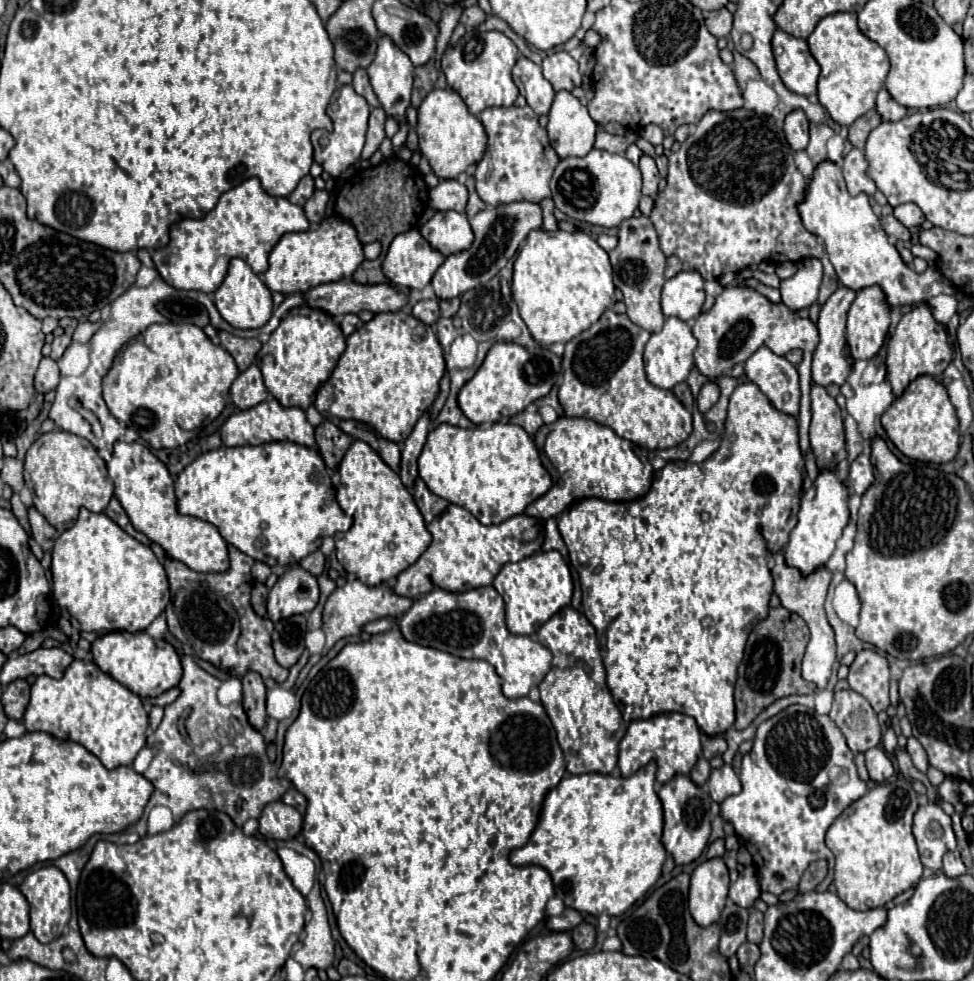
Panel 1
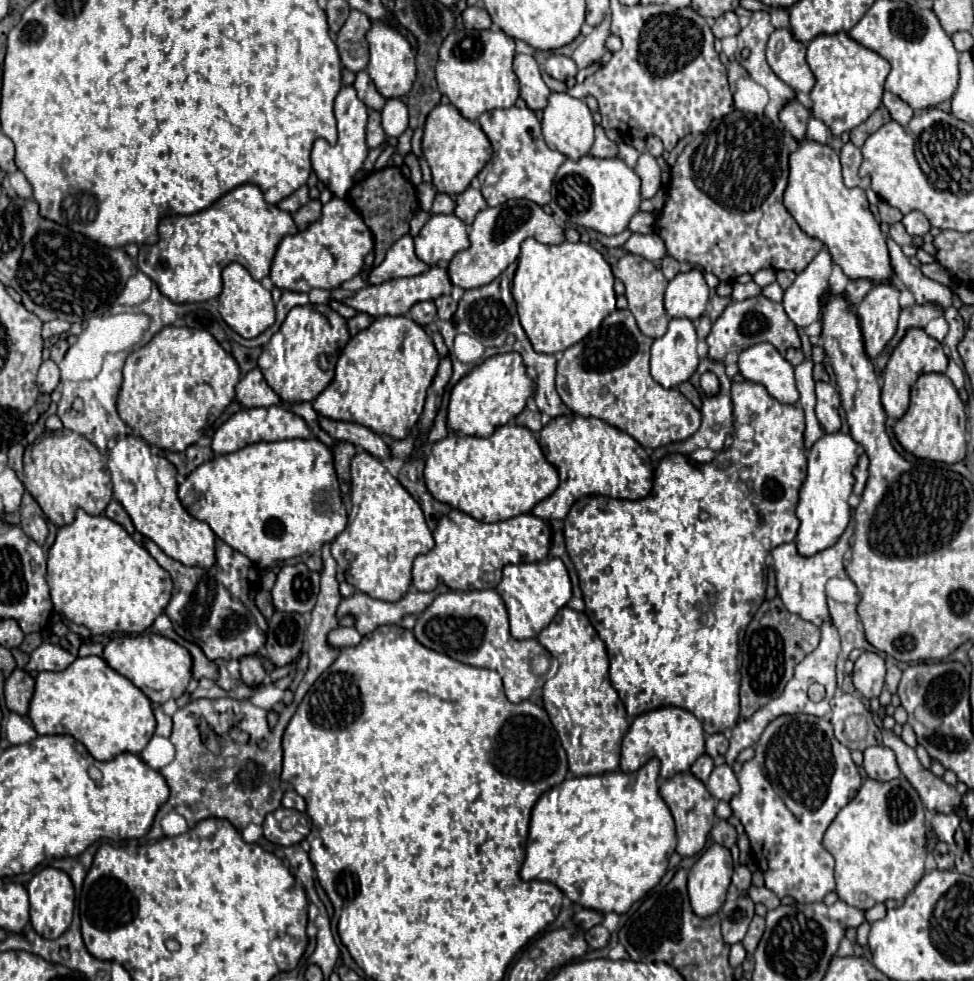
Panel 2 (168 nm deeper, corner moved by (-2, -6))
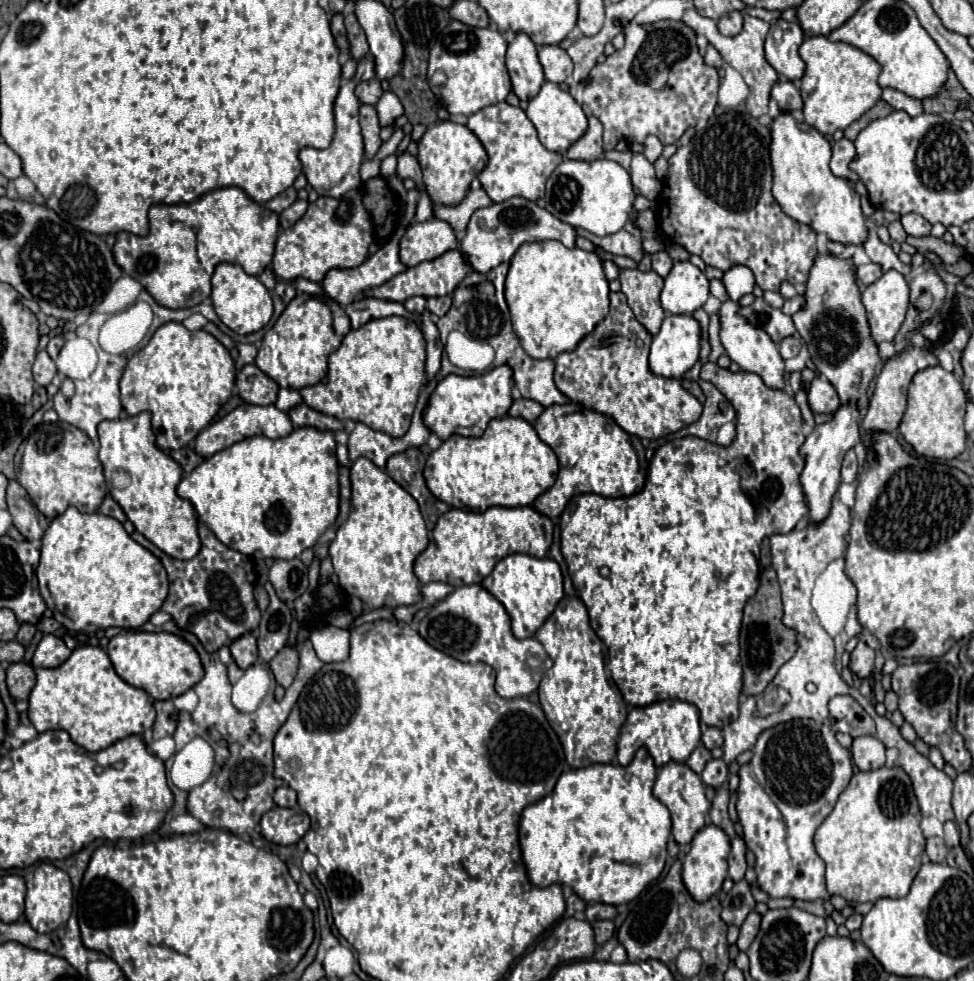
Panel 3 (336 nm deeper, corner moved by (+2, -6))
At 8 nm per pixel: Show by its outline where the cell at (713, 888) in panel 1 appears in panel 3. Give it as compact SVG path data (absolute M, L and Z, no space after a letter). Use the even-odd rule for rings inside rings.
M706 824L704 828L700 828L696 832L696 836L692 838L690 842L690 852L686 854L684 858L684 870L682 870L682 880L688 888L688 892L698 900L698 902L704 902L708 900L710 896L714 896L724 878L726 878L726 872L728 872L728 864L726 864L726 858L730 854L730 838L724 834L724 830L720 830L718 826L712 826L712 824Z

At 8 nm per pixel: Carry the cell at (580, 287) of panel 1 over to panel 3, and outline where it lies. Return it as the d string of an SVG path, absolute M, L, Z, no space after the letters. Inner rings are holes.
M532 242L522 244L518 252L510 260L510 270L506 276L504 296L510 308L510 318L514 332L532 358L556 358L562 352L572 352L578 342L590 334L598 322L608 314L608 280L602 270L602 262L594 252L586 252L580 248L566 248L560 242Z

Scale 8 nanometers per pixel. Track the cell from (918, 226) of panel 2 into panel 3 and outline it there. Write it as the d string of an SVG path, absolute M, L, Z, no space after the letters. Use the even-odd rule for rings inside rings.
M914 212L904 214L900 218L900 222L902 222L906 234L910 234L910 236L928 236L930 228L932 228L932 224L926 218L922 218L920 214L914 214Z

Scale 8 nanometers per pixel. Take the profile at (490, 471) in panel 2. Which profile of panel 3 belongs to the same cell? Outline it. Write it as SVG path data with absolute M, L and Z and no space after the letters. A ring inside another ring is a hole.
M514 416L492 420L478 438L450 436L428 456L424 468L426 484L438 500L476 512L484 512L490 506L530 506L556 482L556 476L558 458L552 448L538 438L530 422Z

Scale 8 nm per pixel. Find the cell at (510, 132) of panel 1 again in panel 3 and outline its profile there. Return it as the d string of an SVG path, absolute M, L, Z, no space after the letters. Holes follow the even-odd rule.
M506 102L486 106L468 116L466 126L476 134L476 138L488 152L488 164L478 174L478 180L494 202L504 202L514 196L522 196L528 200L538 200L544 196L544 184L548 176L564 158L562 154L552 152L540 144L536 128L520 106L510 106Z

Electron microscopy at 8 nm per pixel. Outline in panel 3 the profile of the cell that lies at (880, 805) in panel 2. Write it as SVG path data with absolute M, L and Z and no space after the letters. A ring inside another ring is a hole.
M900 766L856 772L814 836L816 852L826 862L828 894L838 894L848 902L906 896L924 854L920 820L912 782Z

